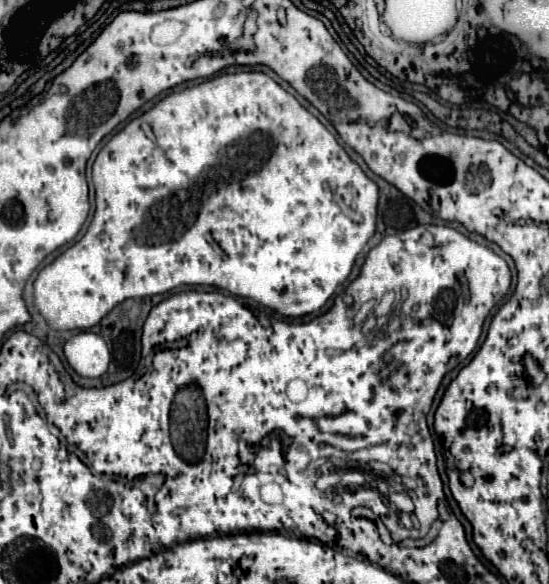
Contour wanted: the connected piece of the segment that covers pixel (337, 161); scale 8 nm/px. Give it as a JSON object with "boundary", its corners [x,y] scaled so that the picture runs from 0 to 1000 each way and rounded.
{"boundary":[[[479,123],[403,127],[362,147],[348,147],[297,168],[290,178],[268,188],[268,195],[239,205],[184,253],[169,281],[169,318],[173,318],[177,356],[155,404],[140,418],[122,425],[89,455],[82,455],[64,479],[64,493],[60,493],[67,497],[60,500],[67,514],[64,521],[82,541],[86,555],[100,565],[166,562],[231,510],[301,503],[330,486],[388,490],[410,503],[464,514],[468,521],[497,531],[508,539],[505,545],[512,546],[566,538],[581,531],[610,503],[621,483],[632,479],[650,435],[661,428],[661,421],[683,397],[687,342],[690,342],[687,315],[672,308],[665,295],[632,267],[632,260],[617,250],[610,233],[570,195],[563,195],[526,158],[519,158],[505,140],[497,140]]]}

